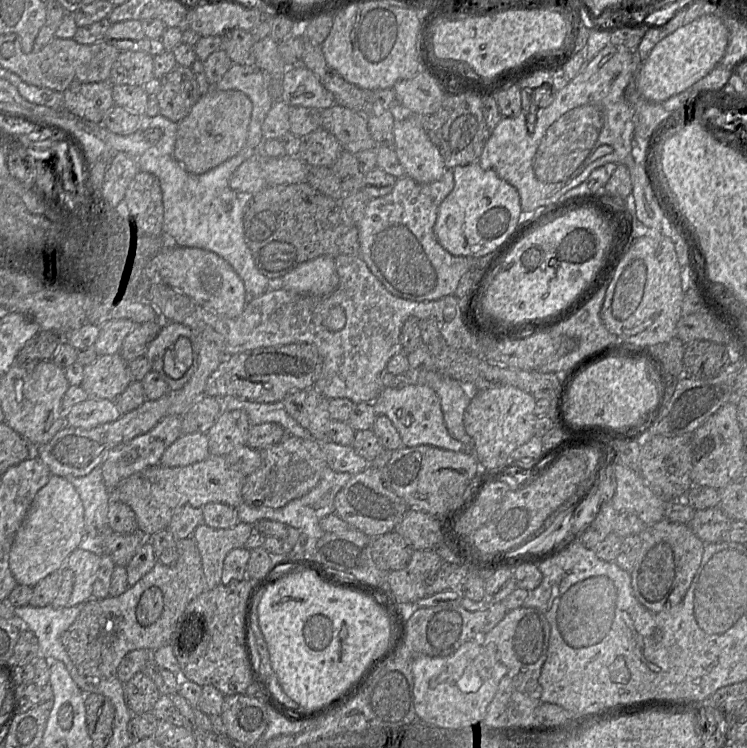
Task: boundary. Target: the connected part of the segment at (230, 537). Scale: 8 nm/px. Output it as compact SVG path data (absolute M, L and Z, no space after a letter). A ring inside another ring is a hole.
M244 522L228 529L215 529L202 523L194 530L191 537L201 556L206 590L221 584L225 557L231 550L244 547L254 531L254 525Z

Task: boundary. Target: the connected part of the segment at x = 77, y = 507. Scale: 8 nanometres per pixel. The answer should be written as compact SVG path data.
M50 475L48 483L36 494L28 513L18 529L9 554L9 567L17 584L34 587L49 574L61 570L68 556L86 543L84 507L73 484L66 478Z

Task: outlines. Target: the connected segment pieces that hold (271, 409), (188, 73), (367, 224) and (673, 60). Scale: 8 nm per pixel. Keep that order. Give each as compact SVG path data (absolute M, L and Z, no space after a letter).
M229 398L223 401L223 409L239 410L247 412L252 425L266 422L280 425L288 435L293 435L302 439L313 439L309 431L303 428L285 410L282 402L262 403L237 398Z
M176 65L160 79L160 91L156 95L159 112L174 122L180 122L200 98L200 90L191 67Z
M446 169L440 180L427 184L403 176L389 194L370 199L364 217L356 224L359 256L394 296L422 302L454 295L461 277L473 268L473 260L478 259L450 254L435 237L438 208L453 187L452 169Z
M702 15L659 41L637 70L637 89L646 100L662 103L706 76L722 59L729 32L715 15Z

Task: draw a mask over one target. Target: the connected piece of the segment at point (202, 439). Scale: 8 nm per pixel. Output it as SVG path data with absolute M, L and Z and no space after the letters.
M206 433L181 434L164 451L160 465L164 467L188 466L205 460L209 455Z

